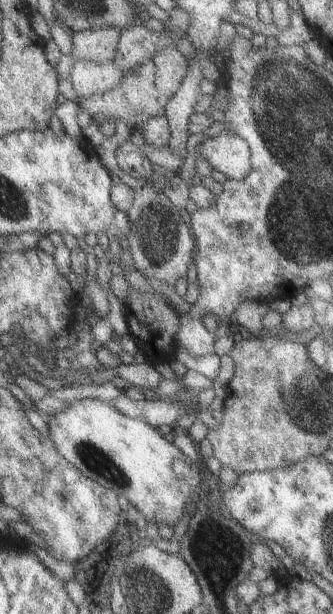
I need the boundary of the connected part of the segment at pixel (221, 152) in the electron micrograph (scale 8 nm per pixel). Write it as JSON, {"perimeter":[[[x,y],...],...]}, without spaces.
{"perimeter":[[[223,132],[198,143],[198,154],[211,169],[223,173],[227,179],[242,180],[250,170],[250,151],[241,136]]]}

